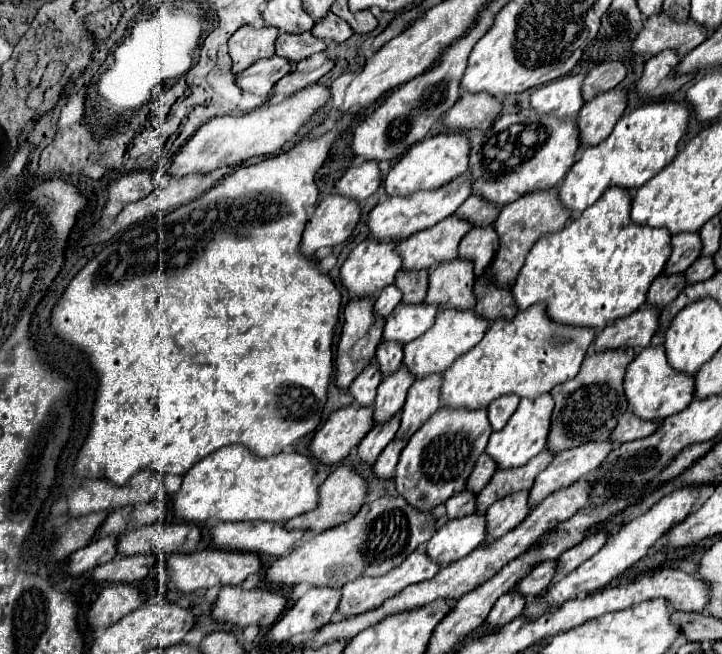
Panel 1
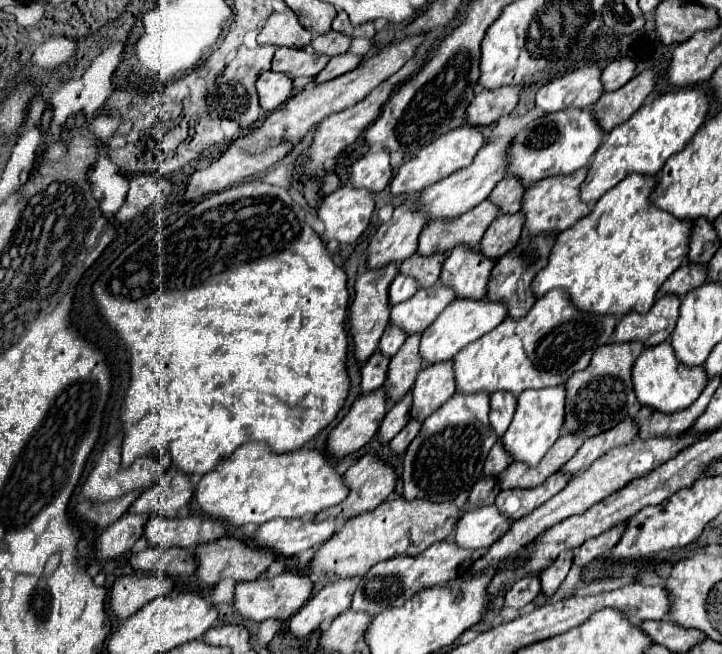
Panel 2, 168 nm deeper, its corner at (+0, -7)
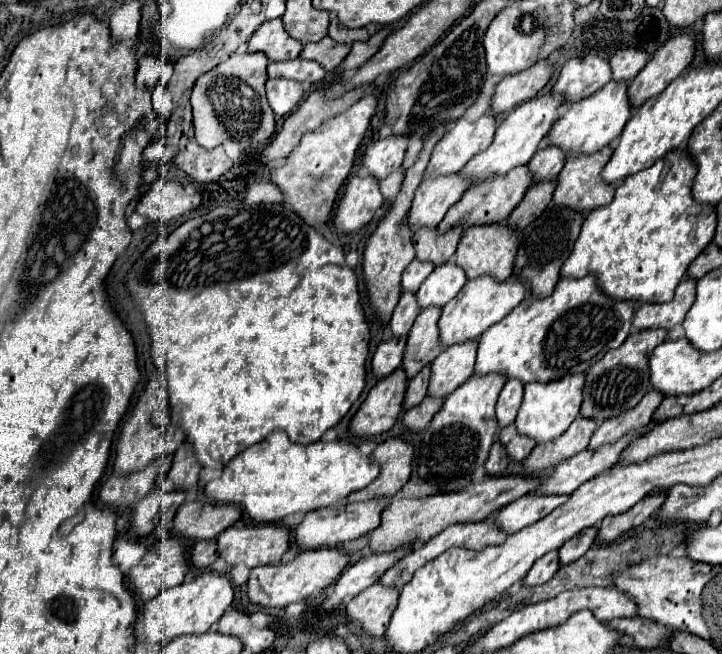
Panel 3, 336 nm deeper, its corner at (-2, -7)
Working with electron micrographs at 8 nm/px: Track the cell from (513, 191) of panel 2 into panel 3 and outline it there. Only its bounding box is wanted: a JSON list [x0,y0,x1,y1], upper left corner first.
[526,148,564,184]

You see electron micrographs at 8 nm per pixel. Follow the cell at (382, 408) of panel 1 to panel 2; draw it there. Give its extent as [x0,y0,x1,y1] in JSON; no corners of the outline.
[384,334,424,402]

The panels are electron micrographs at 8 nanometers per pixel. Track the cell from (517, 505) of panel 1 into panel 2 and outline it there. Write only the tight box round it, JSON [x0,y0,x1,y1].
[496,472,572,518]

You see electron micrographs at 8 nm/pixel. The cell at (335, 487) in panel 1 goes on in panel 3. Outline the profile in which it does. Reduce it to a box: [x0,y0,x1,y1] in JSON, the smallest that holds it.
[346,438,412,504]

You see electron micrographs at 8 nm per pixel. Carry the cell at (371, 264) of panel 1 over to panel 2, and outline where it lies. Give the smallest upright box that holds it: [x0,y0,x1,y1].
[368,202,426,268]

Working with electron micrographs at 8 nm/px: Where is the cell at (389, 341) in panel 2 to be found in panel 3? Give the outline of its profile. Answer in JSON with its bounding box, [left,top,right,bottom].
[390,294,420,338]

